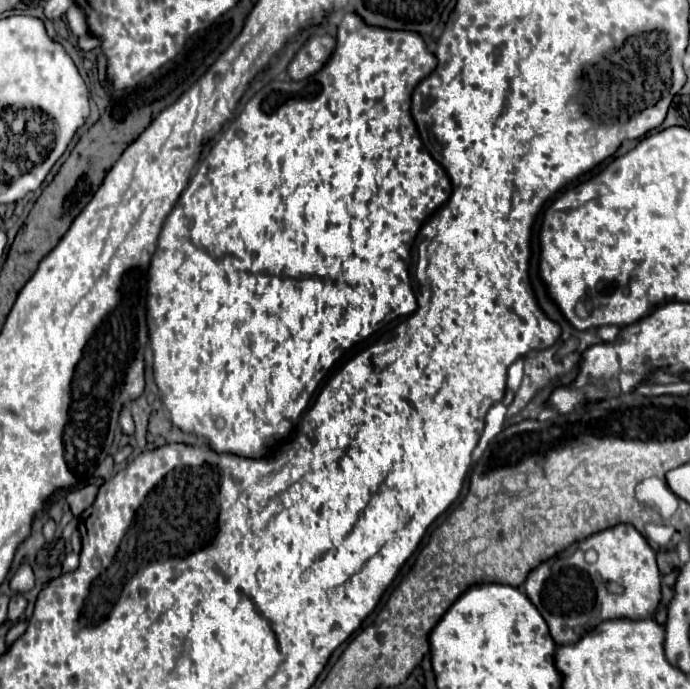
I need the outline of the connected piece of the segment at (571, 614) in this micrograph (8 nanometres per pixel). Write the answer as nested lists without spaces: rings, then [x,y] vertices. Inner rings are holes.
[[[616,525],[600,531],[584,541],[576,541],[560,555],[552,557],[550,563],[538,565],[526,583],[524,591],[528,599],[536,605],[540,615],[550,627],[550,635],[556,645],[576,643],[576,627],[594,629],[598,623],[608,619],[648,619],[654,615],[660,603],[660,573],[656,567],[656,555],[650,549],[644,535],[640,535],[632,525]],[[594,549],[598,553],[596,563],[586,563],[586,551]],[[610,583],[624,587],[622,595],[608,591]]]

